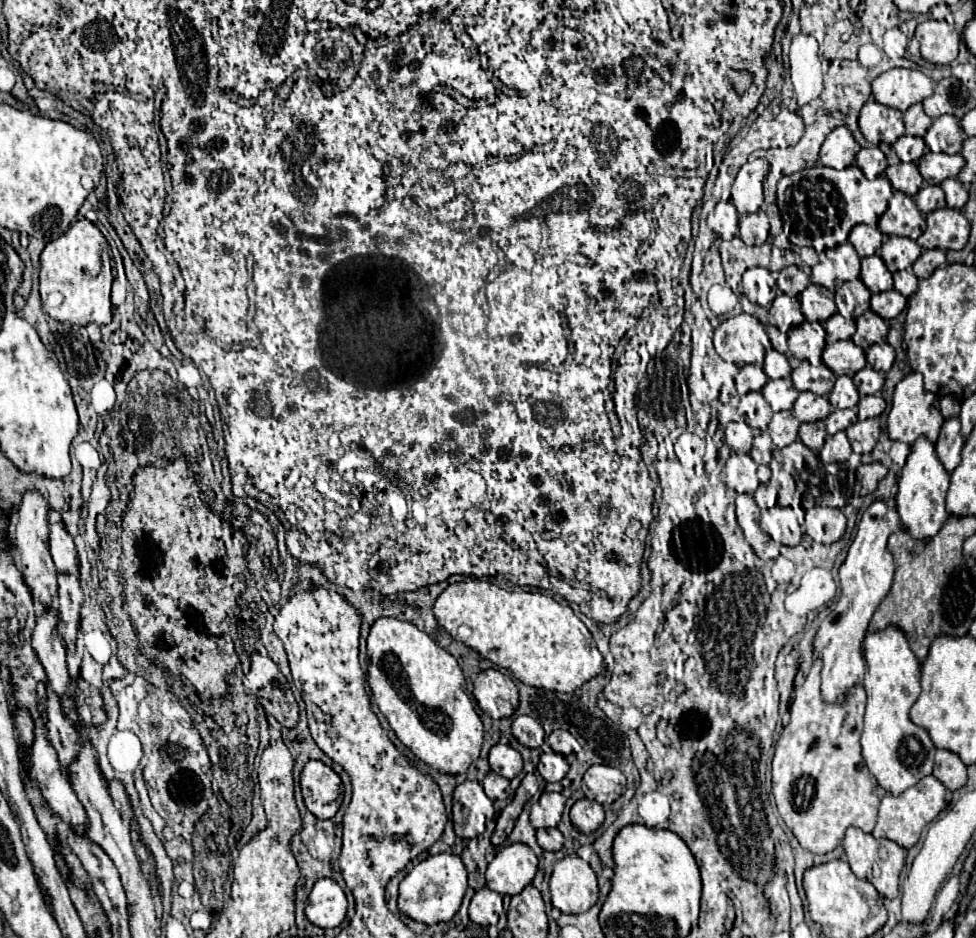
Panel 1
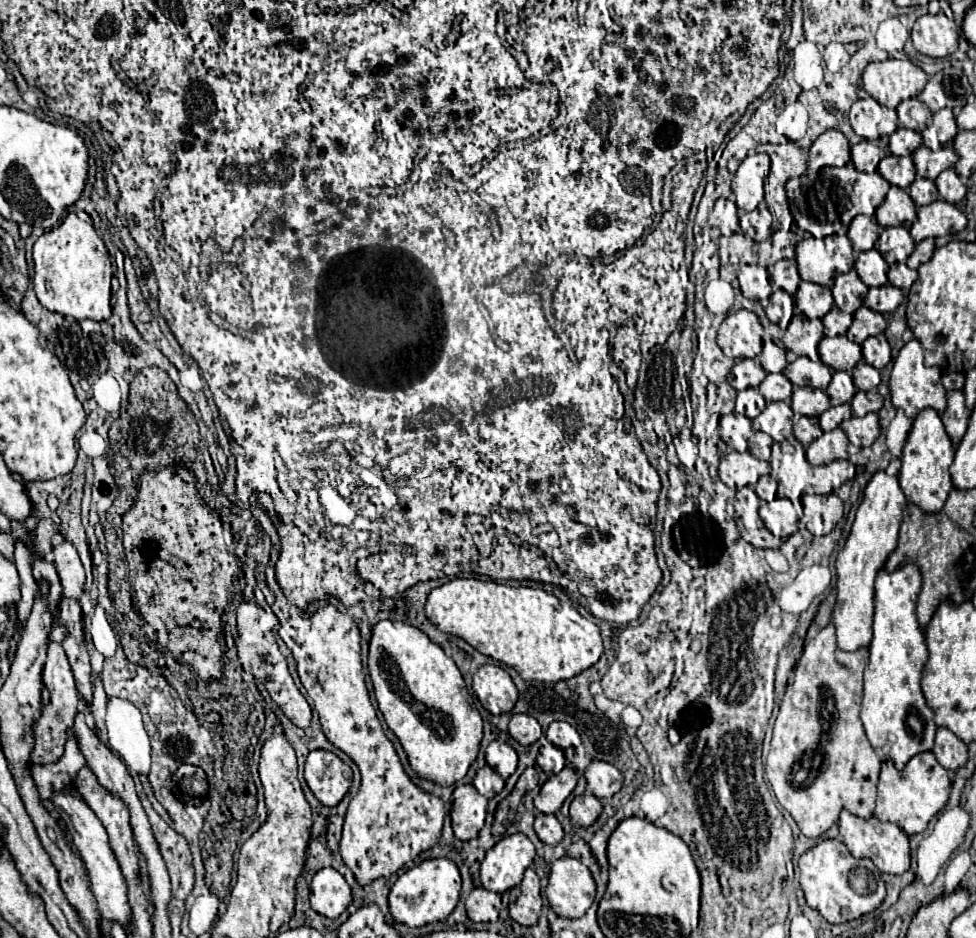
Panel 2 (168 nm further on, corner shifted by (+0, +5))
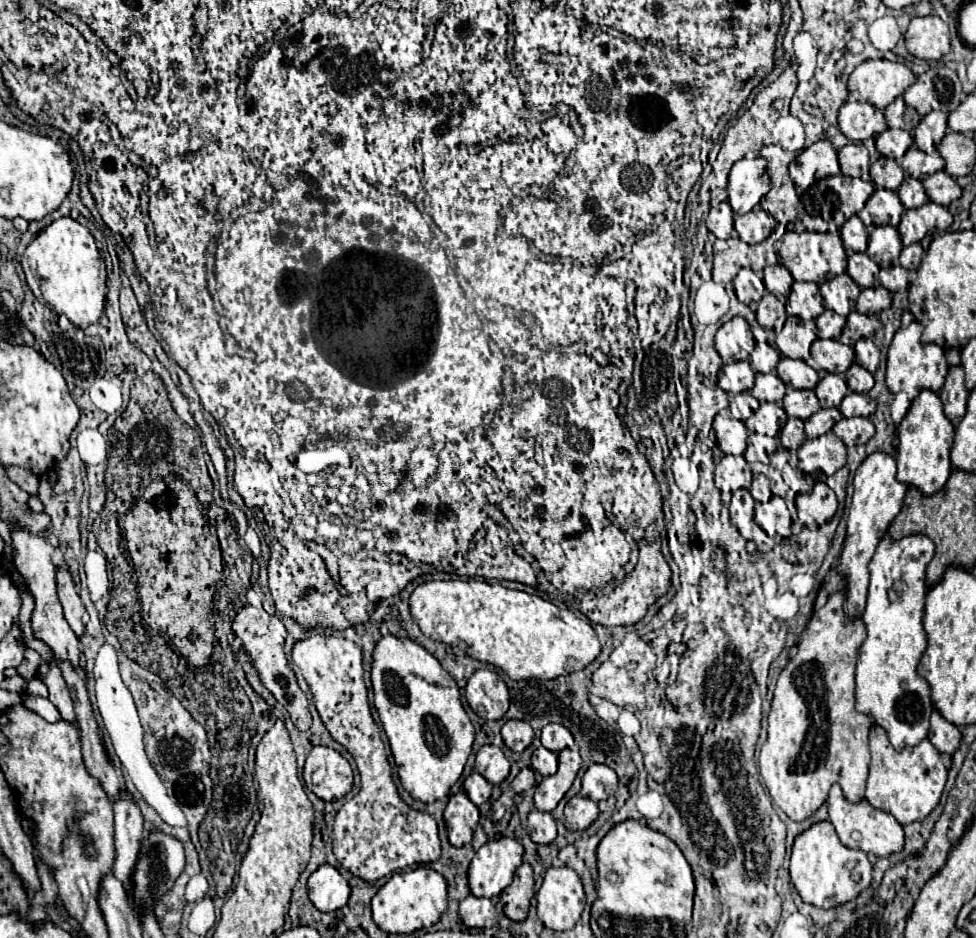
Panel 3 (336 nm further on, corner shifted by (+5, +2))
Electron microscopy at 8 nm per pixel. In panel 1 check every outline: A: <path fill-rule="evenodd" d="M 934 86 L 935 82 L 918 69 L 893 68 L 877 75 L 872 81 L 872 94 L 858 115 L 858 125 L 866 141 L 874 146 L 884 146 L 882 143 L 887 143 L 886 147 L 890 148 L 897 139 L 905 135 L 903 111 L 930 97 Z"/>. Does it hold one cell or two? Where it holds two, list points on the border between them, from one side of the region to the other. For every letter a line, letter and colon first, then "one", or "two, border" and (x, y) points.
A: two, border (872, 95), (881, 104), (892, 106), (902, 112)

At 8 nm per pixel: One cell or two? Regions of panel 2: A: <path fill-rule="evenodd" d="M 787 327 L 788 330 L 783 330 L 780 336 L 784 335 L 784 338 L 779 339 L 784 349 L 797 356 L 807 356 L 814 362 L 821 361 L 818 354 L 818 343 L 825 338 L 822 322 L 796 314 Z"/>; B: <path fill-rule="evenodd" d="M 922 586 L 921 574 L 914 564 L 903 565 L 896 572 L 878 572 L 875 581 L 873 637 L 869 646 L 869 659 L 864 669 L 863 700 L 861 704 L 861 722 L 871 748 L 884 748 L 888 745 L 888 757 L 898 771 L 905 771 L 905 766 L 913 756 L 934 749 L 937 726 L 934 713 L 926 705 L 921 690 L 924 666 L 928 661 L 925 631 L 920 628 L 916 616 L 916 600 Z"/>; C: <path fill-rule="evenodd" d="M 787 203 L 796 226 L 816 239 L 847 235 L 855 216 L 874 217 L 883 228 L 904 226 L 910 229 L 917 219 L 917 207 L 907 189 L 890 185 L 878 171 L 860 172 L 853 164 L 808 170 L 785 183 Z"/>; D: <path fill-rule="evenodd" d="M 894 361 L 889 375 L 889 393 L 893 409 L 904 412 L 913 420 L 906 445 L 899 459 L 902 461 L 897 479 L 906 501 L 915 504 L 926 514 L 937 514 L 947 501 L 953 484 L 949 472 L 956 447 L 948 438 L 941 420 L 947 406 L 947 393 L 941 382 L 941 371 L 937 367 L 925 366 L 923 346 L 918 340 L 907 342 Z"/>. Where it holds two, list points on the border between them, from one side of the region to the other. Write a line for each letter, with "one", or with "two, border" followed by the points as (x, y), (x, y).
A: one
B: one
C: two, border (891, 185), (887, 190), (885, 198), (875, 208), (873, 216)
D: two, border (941, 414), (927, 407), (913, 421)

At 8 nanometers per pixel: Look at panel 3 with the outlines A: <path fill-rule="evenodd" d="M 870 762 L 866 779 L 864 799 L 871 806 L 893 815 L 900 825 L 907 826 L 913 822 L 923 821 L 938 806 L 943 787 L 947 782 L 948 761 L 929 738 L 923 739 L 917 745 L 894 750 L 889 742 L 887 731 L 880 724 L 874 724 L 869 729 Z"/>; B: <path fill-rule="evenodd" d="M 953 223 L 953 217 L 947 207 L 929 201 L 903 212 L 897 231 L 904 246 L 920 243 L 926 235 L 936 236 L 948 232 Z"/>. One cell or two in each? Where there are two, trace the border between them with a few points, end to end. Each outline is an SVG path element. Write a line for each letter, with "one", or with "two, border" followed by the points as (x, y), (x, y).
A: one
B: one

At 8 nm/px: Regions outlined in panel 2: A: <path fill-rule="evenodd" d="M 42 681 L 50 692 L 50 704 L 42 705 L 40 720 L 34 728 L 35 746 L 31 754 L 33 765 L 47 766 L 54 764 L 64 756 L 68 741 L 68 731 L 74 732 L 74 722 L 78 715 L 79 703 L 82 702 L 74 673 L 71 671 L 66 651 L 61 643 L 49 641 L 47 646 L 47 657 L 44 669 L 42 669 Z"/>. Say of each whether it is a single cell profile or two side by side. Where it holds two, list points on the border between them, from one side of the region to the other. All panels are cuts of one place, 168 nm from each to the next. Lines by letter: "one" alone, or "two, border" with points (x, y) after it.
A: one

